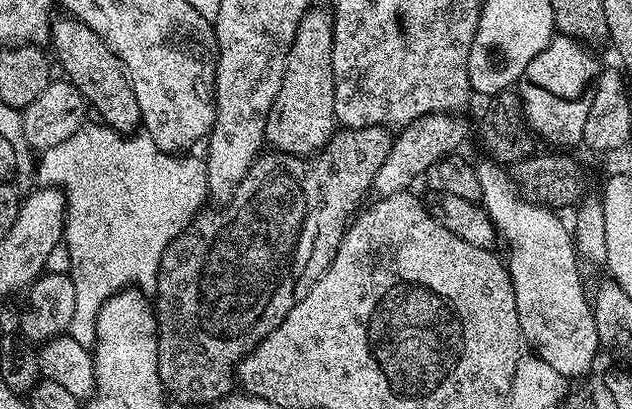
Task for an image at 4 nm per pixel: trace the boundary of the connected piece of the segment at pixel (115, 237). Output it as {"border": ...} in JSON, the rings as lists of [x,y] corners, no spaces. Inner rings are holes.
{"border":[[[105,123],[90,124],[83,124],[64,143],[41,150],[36,172],[43,186],[61,187],[66,194],[64,249],[66,245],[66,257],[70,260],[68,272],[76,287],[76,311],[68,333],[87,347],[93,346],[98,312],[111,295],[127,286],[137,286],[146,295],[157,290],[160,259],[170,240],[189,227],[190,220],[203,206],[202,200],[208,197],[206,162],[201,156],[165,153],[145,131],[127,135],[117,133]]]}

